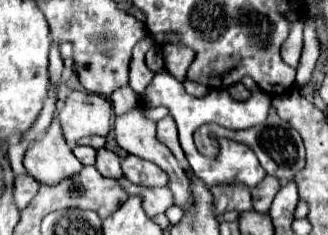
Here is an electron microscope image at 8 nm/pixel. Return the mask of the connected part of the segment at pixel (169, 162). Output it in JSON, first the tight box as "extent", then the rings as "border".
{"extent":[114,103,188,207],"border":[[[138,103],[134,109],[130,109],[128,113],[124,115],[118,115],[116,121],[114,121],[114,135],[116,135],[116,143],[118,147],[122,147],[124,151],[136,155],[136,157],[142,157],[142,159],[148,159],[152,163],[156,163],[158,167],[162,167],[168,175],[170,175],[170,191],[176,199],[176,205],[182,207],[182,203],[186,203],[188,199],[188,181],[186,181],[186,175],[182,171],[182,167],[178,165],[176,157],[170,153],[170,149],[166,145],[162,145],[158,139],[156,139],[156,123],[152,119],[146,117],[146,109],[148,105],[146,103]]]}

